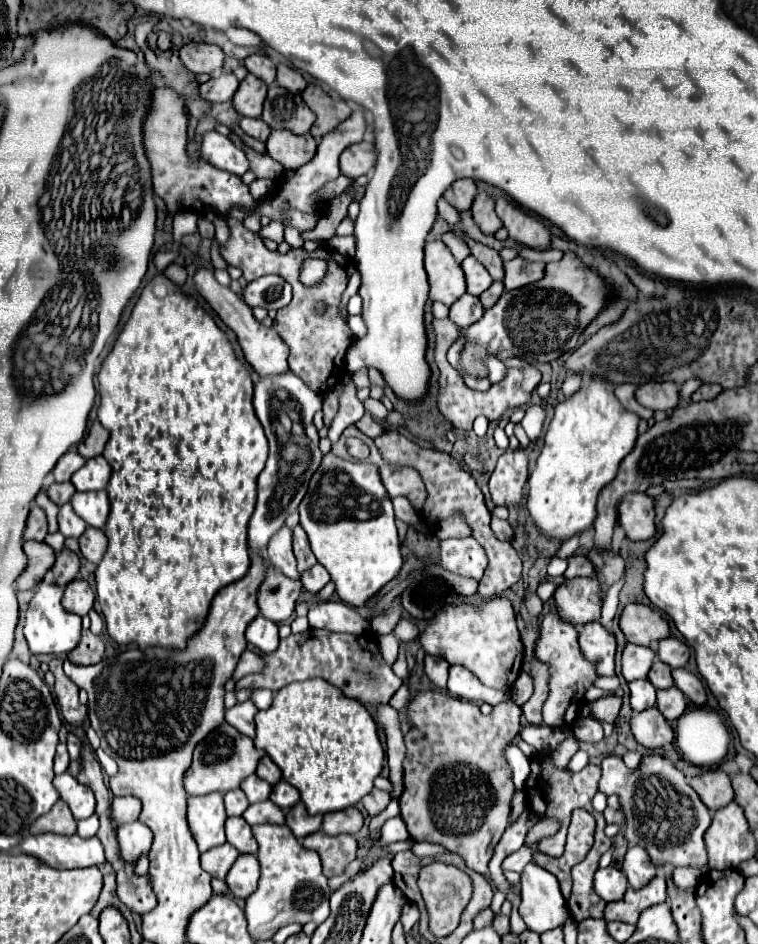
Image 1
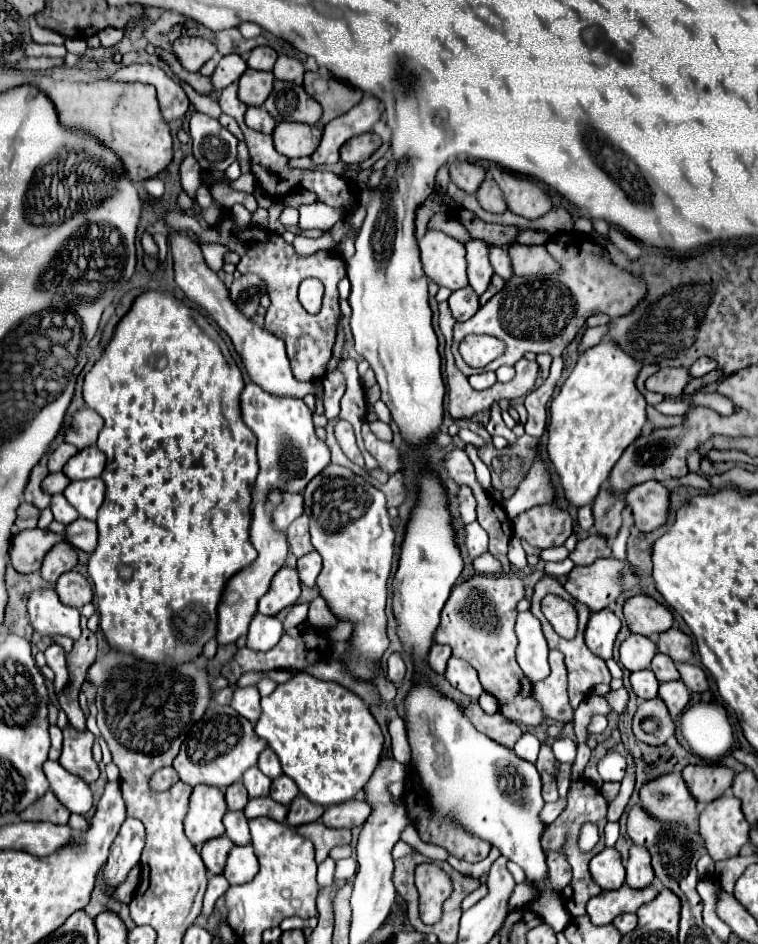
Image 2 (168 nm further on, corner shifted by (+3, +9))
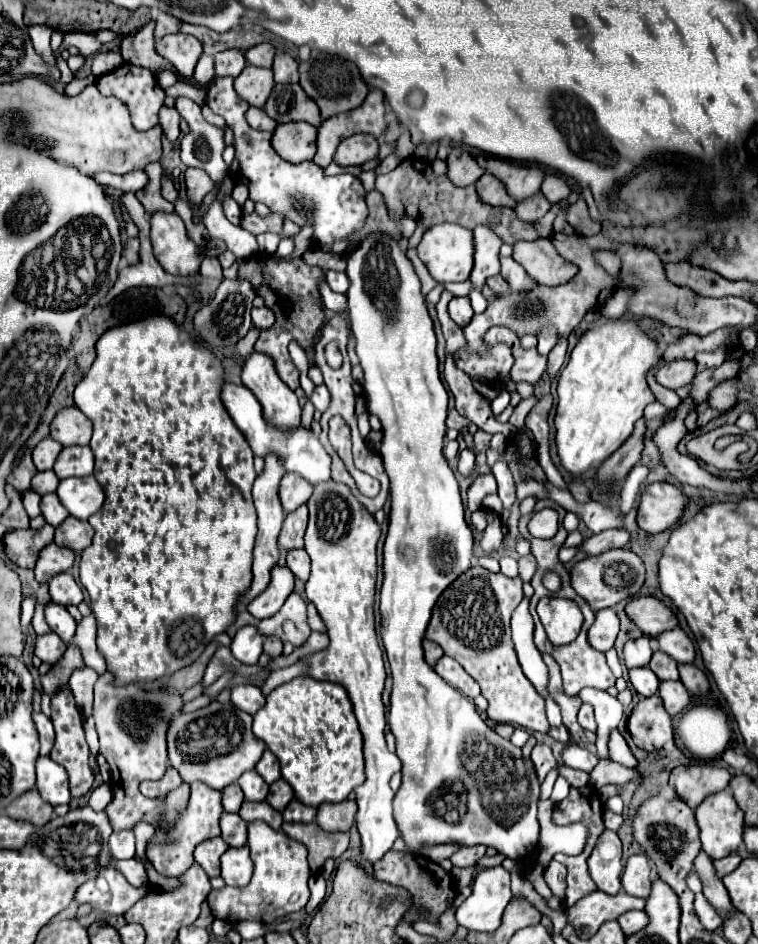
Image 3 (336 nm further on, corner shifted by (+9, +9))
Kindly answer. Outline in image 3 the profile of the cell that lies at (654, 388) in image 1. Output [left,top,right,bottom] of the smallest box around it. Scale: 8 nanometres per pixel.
[656,359,696,389]

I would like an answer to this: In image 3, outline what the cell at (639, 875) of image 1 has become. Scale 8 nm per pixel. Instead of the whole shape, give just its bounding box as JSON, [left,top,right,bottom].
[622,855,650,899]

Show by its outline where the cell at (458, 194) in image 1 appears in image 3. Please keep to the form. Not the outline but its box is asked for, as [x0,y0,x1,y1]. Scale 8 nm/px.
[446,147,484,187]

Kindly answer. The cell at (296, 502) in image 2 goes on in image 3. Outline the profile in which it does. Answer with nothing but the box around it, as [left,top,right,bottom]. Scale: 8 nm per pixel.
[280,473,314,513]

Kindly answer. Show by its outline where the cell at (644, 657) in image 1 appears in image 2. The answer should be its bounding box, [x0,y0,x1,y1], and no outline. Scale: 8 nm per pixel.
[620,635,656,671]

